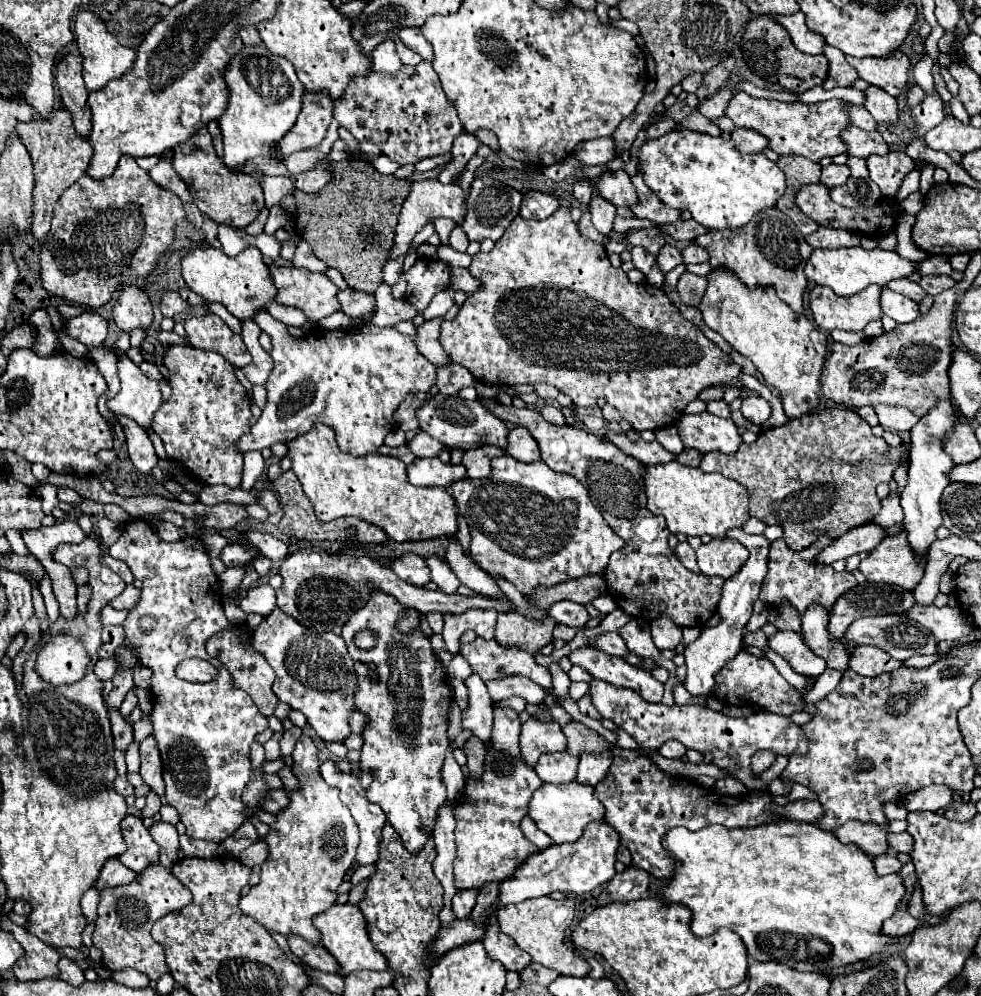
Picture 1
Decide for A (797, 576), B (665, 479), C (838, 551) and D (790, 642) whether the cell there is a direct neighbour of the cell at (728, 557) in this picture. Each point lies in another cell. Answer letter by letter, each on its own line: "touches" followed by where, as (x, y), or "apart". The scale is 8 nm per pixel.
A: apart
B: touches (719, 538)
C: apart
D: apart

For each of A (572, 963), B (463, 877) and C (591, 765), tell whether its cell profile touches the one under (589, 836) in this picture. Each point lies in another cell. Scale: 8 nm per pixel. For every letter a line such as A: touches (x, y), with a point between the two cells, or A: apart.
A: touches (524, 899)
B: touches (519, 867)
C: apart

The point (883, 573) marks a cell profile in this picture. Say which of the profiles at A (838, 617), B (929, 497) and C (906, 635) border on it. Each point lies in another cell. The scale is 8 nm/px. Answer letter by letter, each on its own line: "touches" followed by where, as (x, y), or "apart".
A: touches (891, 584)
B: touches (911, 546)
C: apart

